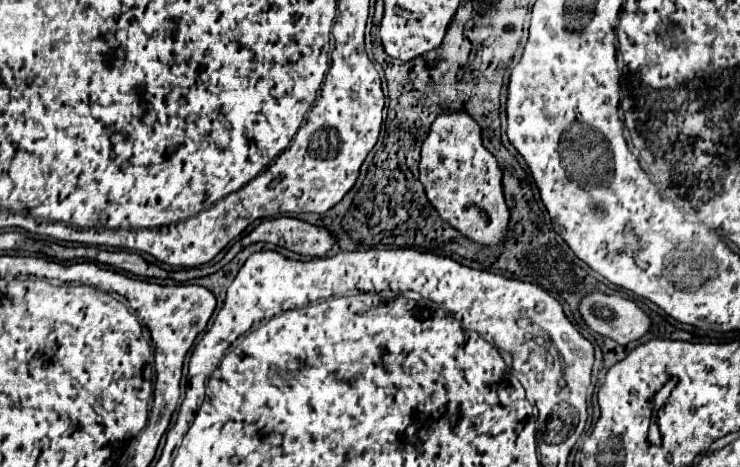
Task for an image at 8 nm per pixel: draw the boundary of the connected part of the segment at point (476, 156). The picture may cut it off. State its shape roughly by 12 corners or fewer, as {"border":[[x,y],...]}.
{"border":[[465,111],[421,147],[427,199],[475,243],[503,249],[497,159]]}

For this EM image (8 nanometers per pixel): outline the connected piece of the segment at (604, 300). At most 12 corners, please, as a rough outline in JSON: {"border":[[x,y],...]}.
{"border":[[589,293],[579,315],[595,333],[627,345],[649,317],[619,295]]}

